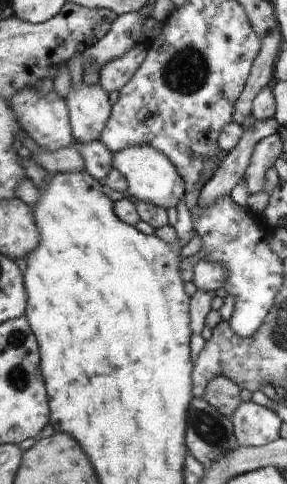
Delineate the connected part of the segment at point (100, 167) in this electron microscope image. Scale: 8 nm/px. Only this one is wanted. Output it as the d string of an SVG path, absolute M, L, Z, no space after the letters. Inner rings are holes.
M100 139L88 144L75 141L72 147L81 155L85 171L88 171L89 175L96 178L98 182L101 183L107 177L109 170L113 169L113 153L103 145Z

